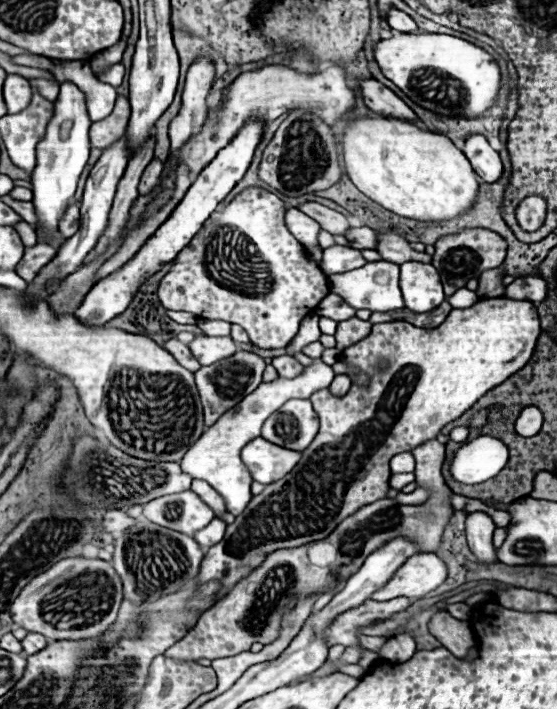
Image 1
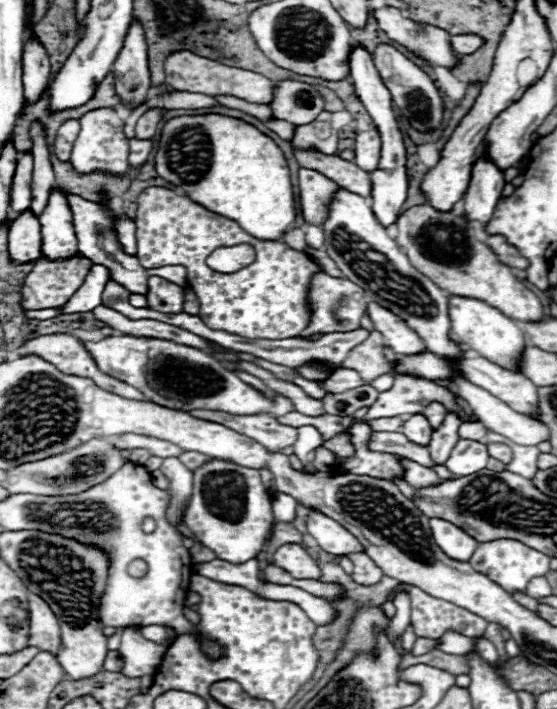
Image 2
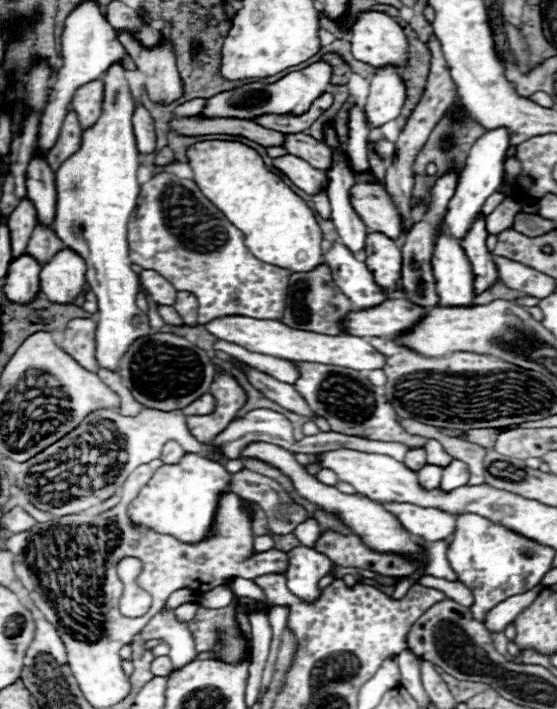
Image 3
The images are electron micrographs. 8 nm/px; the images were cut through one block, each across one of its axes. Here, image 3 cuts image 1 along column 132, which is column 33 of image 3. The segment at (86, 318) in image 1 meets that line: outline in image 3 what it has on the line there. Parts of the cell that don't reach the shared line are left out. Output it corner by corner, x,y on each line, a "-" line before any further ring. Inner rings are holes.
24,254
14,258
12,264
8,266
8,276
4,284
6,298
16,304
30,302
40,290
38,276
40,276
40,264
32,260
32,256

